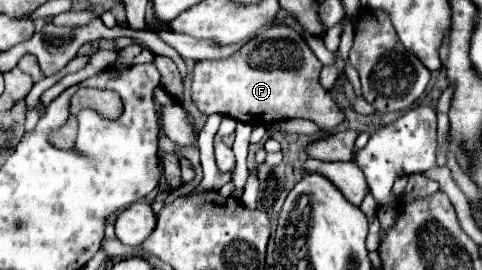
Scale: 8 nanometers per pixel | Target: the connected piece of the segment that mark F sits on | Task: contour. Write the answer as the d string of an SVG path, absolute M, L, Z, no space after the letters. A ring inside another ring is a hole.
M277 26L255 36L231 58L195 62L191 96L203 114L223 114L247 124L307 118L327 130L339 126L345 116L333 96L319 84L321 68L319 58L293 28Z

